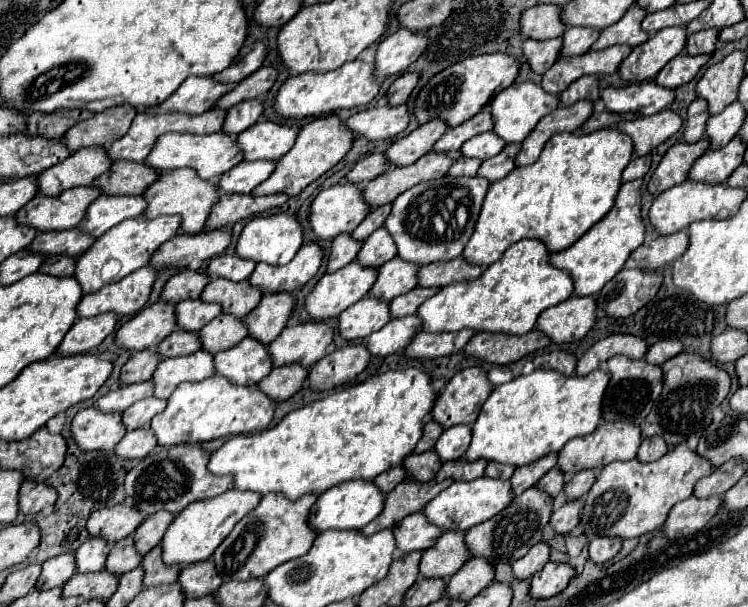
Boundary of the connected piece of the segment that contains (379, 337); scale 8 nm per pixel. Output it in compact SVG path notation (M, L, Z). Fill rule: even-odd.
M416 315L392 319L380 331L372 333L366 339L366 349L370 351L370 355L376 357L386 357L396 351L402 351L412 341L412 337L420 331L420 327L422 321Z

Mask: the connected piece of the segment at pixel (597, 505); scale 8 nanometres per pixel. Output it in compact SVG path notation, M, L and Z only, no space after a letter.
M686 443L676 445L672 451L668 451L662 459L654 463L640 463L636 459L624 463L610 463L598 471L594 487L584 497L584 507L580 513L582 533L586 533L588 529L590 537L604 535L620 539L632 539L652 533L662 527L668 517L668 511L676 503L692 495L696 481L710 473L710 461L698 457L686 447Z

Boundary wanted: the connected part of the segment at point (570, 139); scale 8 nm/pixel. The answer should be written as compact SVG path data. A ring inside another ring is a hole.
M600 129L594 133L560 133L554 135L542 149L536 163L526 167L516 167L512 173L508 173L504 179L492 183L488 187L486 199L482 203L482 211L478 215L478 223L474 227L474 233L470 241L464 247L462 257L470 265L488 267L496 263L502 253L518 243L520 239L534 237L542 241L550 253L558 253L574 245L594 223L598 223L614 205L614 197L622 185L622 171L632 159L632 141L626 139L624 133L618 129Z

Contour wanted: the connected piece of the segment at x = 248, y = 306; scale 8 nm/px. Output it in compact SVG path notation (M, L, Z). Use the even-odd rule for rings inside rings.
M212 279L200 295L202 301L218 303L222 307L222 313L234 315L240 319L258 305L260 297L262 297L262 291L252 287L248 281L232 283L228 279Z

